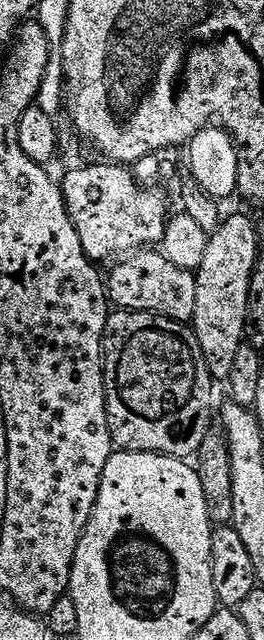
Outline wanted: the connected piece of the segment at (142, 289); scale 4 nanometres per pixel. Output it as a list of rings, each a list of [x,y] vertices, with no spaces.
[[[156,249],[137,250],[121,258],[116,265],[106,275],[106,290],[109,300],[117,308],[149,311],[152,315],[164,315],[178,323],[191,324],[196,304],[196,277],[191,270],[179,268]]]

